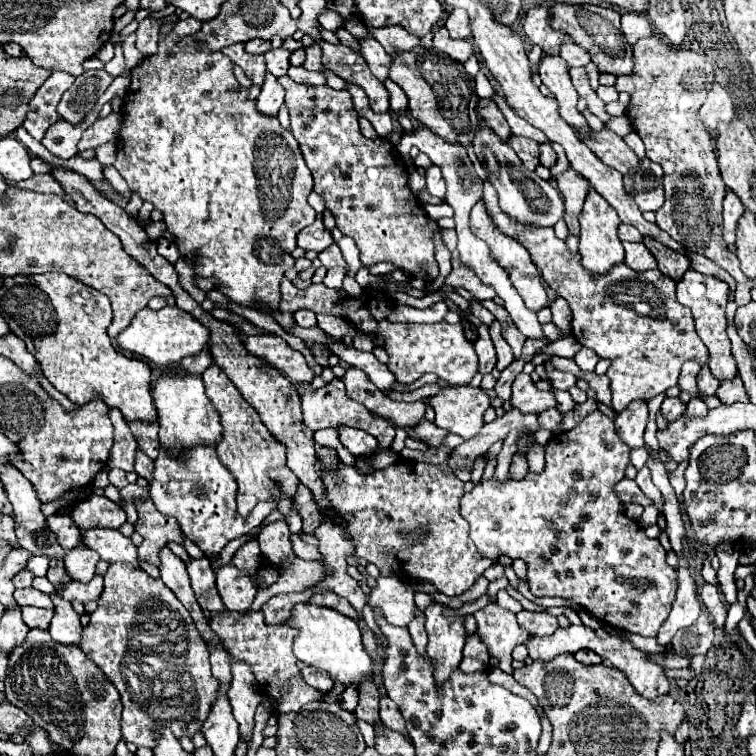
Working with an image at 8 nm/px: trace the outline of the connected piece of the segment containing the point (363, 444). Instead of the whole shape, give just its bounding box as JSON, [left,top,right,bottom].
[339,428,377,456]

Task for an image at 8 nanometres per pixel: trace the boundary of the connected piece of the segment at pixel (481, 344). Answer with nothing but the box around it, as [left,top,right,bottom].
[475,324,497,374]

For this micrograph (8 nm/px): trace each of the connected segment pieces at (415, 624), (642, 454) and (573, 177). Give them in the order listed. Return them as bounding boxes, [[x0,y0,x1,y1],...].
[[407,608,427,652],[631,448,649,470],[555,168,589,234]]

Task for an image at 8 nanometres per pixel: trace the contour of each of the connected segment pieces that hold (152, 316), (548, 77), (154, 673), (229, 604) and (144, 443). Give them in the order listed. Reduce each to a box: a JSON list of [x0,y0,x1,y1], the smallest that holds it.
[[117,306,209,366],[539,54,589,132],[79,564,219,748],[217,564,257,612],[129,420,159,458]]

